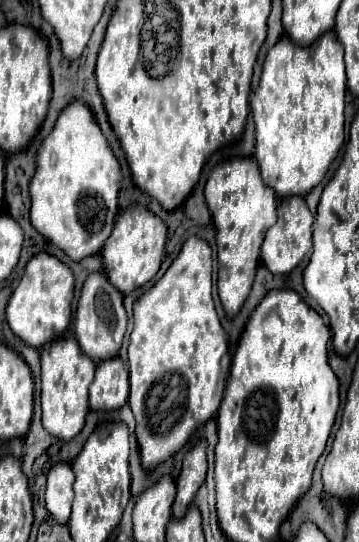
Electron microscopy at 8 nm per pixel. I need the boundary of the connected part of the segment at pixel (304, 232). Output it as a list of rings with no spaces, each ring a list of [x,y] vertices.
[[[294,196],[294,198],[282,200],[282,204],[278,206],[278,220],[268,230],[266,240],[262,244],[262,262],[272,274],[290,272],[312,250],[312,222],[314,222],[314,216],[310,214],[304,198]]]

